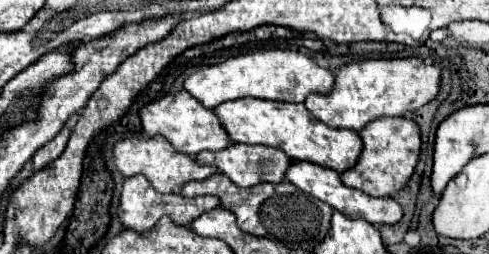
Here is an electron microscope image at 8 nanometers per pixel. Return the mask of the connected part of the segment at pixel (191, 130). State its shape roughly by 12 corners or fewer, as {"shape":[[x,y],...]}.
{"shape":[[187,91],[147,103],[141,127],[179,153],[231,143],[215,113]]}

